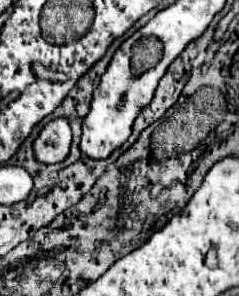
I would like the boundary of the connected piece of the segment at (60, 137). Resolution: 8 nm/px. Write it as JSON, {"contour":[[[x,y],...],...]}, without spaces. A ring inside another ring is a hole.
{"contour":[[[66,117],[52,119],[34,141],[36,159],[42,163],[60,163],[70,153],[72,129]]]}

